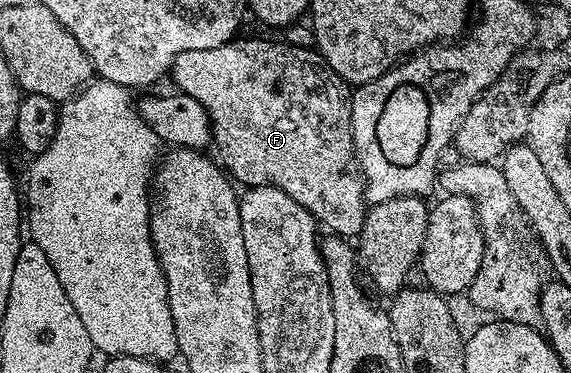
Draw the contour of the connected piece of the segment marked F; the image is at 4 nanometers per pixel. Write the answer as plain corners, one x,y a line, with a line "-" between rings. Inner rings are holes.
241,36
232,42
223,44
222,46
212,46
211,48
199,48
198,50
184,50
183,52
179,52
179,56
175,56
175,60
171,67
171,79
172,78
174,84
177,85
174,87
176,87
180,93
191,96
191,100
199,100
199,104
203,104
203,108
209,117
209,129
211,131
212,145
214,147
217,145
217,154
215,153
216,161
220,163
225,173
229,175
230,179
232,179
234,183
240,184
240,182
242,182
242,187
245,188
252,188
254,186
274,186
275,188
279,188
283,192
287,192
287,196
291,196
291,200
295,200
299,204
303,204
303,208
307,208
307,212
311,212
313,217
317,219
318,223
320,223
324,229
325,226
329,229
326,231
328,231
330,235
340,236
346,240
356,239
358,235
360,235
363,224
365,223
367,203
365,201
365,183
360,173
358,173
355,169
355,159
353,157
353,133
351,132
351,104
353,103
353,95
351,93
351,86
350,83
341,79
341,71
333,70
329,67
325,57
323,57
316,49
310,48
310,50
308,50
305,46
292,46
289,42
272,42
269,38
245,39
244,36

